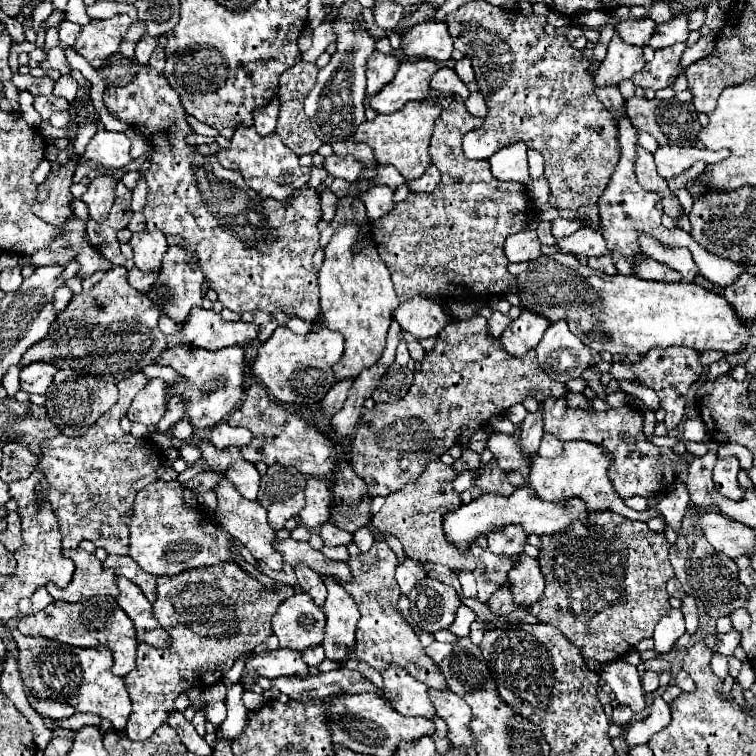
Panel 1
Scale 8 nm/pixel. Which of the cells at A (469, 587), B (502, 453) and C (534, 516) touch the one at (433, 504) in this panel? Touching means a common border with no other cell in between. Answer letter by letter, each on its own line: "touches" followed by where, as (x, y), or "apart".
A: touches (465, 569)
B: apart
C: touches (445, 535)

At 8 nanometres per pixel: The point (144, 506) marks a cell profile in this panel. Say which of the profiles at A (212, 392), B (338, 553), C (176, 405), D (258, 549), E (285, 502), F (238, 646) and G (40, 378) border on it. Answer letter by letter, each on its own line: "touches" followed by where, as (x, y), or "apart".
A: apart
B: apart
C: apart
D: touches (227, 532)
E: apart
F: touches (195, 567)
G: apart

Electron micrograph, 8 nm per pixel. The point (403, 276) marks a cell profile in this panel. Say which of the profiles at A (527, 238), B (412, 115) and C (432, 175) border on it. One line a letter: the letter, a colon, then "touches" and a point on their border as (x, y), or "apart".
A: touches (504, 242)
B: touches (431, 135)
C: touches (437, 185)

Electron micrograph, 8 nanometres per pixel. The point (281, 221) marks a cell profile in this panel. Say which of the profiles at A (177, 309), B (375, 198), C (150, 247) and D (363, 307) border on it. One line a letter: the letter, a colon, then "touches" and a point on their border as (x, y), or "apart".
A: touches (185, 248)
B: apart
C: touches (161, 232)
D: touches (318, 282)

